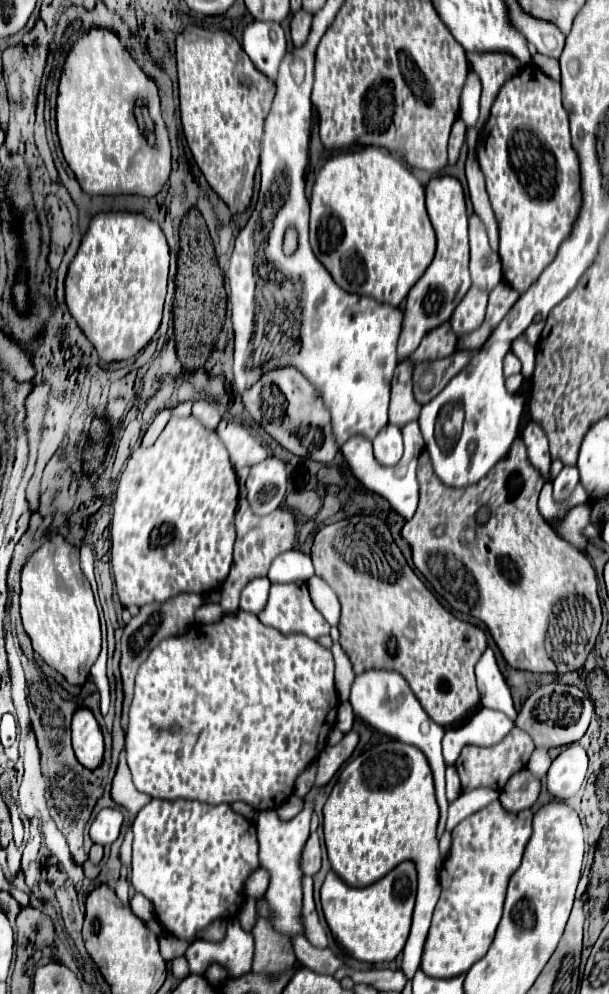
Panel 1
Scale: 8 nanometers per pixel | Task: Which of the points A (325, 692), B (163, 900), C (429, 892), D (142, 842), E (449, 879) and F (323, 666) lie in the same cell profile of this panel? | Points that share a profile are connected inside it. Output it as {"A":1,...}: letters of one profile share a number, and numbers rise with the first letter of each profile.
{"A":1,"B":2,"C":3,"D":2,"E":4,"F":1}

